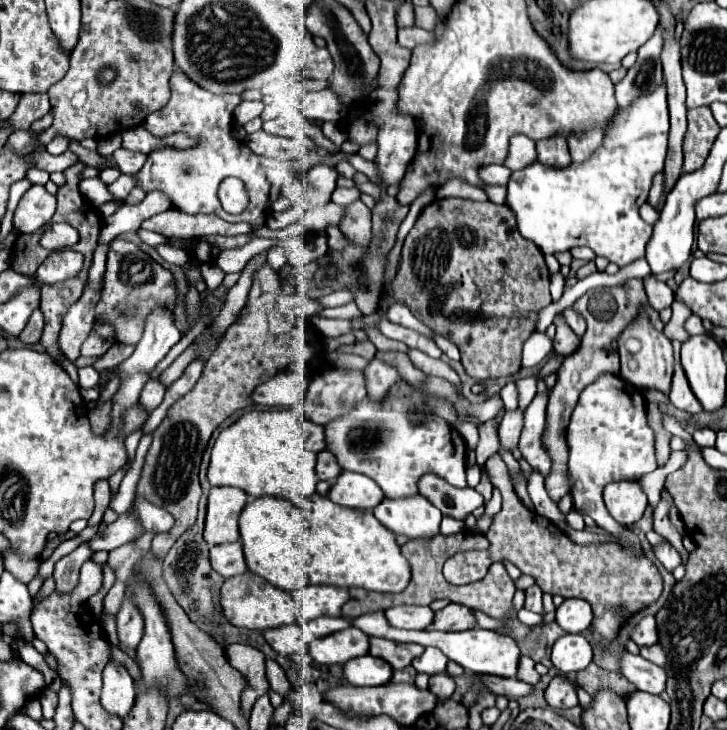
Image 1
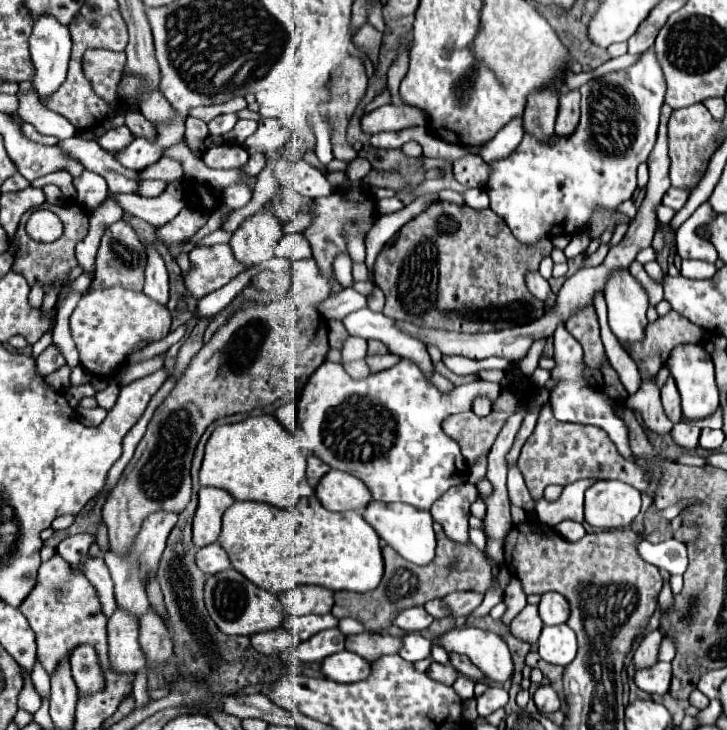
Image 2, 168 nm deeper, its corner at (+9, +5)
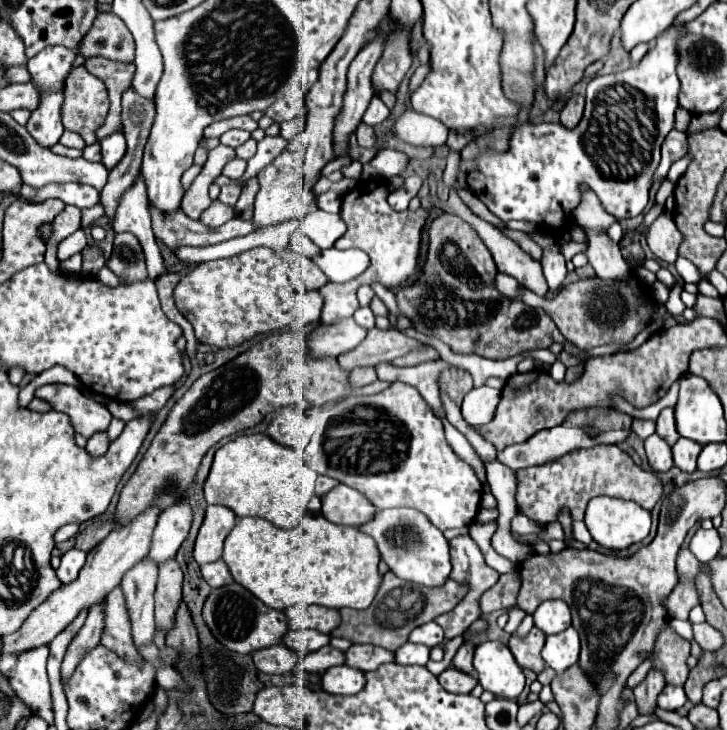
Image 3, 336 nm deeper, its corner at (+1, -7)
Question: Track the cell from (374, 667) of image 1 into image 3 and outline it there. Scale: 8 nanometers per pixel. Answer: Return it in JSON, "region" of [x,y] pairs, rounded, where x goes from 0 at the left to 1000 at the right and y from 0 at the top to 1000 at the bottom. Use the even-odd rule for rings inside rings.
{"region":[[[476,910],[459,912],[443,926],[443,945],[448,945],[451,951],[492,951],[501,937],[501,923]]]}

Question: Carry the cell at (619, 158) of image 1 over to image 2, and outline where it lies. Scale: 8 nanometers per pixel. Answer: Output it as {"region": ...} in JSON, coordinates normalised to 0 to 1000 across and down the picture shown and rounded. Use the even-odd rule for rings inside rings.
{"region":[[[900,68],[883,74],[883,79],[861,93],[814,110],[798,121],[801,126],[801,164],[790,186],[768,189],[757,197],[743,197],[732,186],[721,184],[718,197],[693,219],[677,225],[677,241],[669,252],[674,268],[674,285],[693,299],[704,321],[718,334],[740,334],[746,326],[759,323],[790,323],[806,312],[812,299],[828,288],[828,304],[834,315],[853,307],[864,307],[867,299],[850,288],[858,274],[867,274],[875,260],[875,230],[889,222],[900,197],[908,162],[908,145],[913,142],[916,112]]]}

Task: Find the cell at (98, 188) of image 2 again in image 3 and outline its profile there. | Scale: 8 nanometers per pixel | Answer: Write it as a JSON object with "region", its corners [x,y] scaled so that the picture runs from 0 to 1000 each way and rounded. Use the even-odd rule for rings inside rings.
{"region":[[[33,252],[28,266],[47,279],[55,279],[66,271],[80,271],[88,279],[99,279],[113,288],[127,285],[138,274],[138,263],[132,258],[113,255],[113,252],[63,252],[58,258],[41,258]]]}

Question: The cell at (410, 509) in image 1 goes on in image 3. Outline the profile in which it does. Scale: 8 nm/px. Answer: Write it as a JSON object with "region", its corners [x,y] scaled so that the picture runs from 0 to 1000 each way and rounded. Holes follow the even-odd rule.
{"region":[[[569,696],[520,699],[509,715],[495,721],[495,726],[514,737],[523,764],[547,792],[591,805],[608,803],[616,795],[616,786],[622,781],[616,740],[611,737],[608,726],[602,726],[586,707],[580,707],[580,701],[572,701]]]}

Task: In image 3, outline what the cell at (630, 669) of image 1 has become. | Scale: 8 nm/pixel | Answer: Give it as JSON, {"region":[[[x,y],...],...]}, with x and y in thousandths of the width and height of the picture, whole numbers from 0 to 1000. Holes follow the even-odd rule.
{"region":[[[916,940],[905,953],[905,967],[913,973],[933,973],[935,967],[941,967],[941,962],[944,962],[944,951],[941,942],[935,940]]]}

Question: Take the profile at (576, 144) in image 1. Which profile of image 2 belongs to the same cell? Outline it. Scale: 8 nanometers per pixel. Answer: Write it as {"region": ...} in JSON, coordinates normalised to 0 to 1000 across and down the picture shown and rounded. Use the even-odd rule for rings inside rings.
{"region":[[[781,123],[770,132],[765,162],[765,186],[784,189],[798,167],[798,123]]]}

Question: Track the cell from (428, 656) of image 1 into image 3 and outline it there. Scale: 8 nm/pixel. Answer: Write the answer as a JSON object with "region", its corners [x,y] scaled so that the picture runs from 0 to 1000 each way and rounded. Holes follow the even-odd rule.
{"region":[[[558,879],[553,882],[545,893],[542,893],[542,904],[547,910],[575,910],[575,912],[586,912],[589,907],[589,899],[591,896],[591,888],[586,888],[583,882],[567,882],[567,879]]]}

